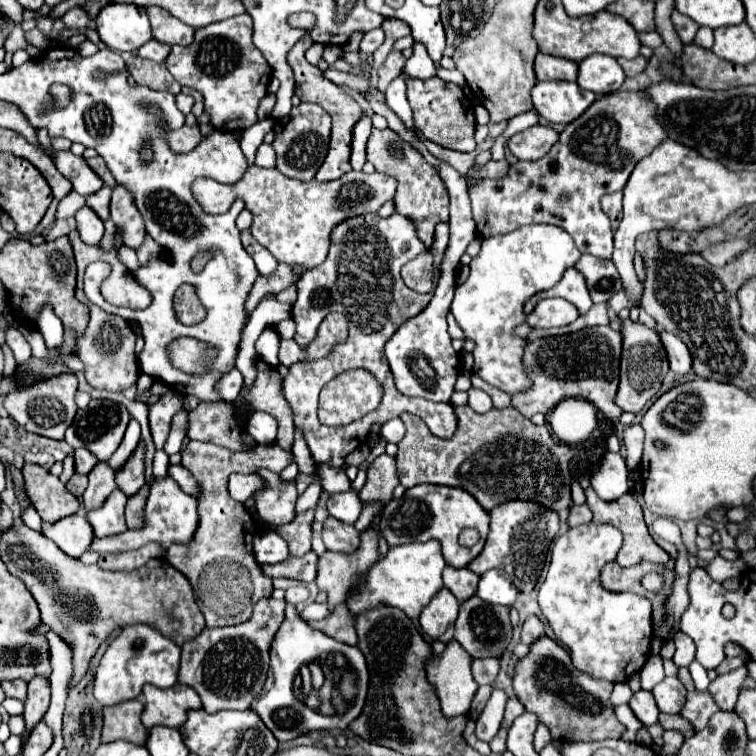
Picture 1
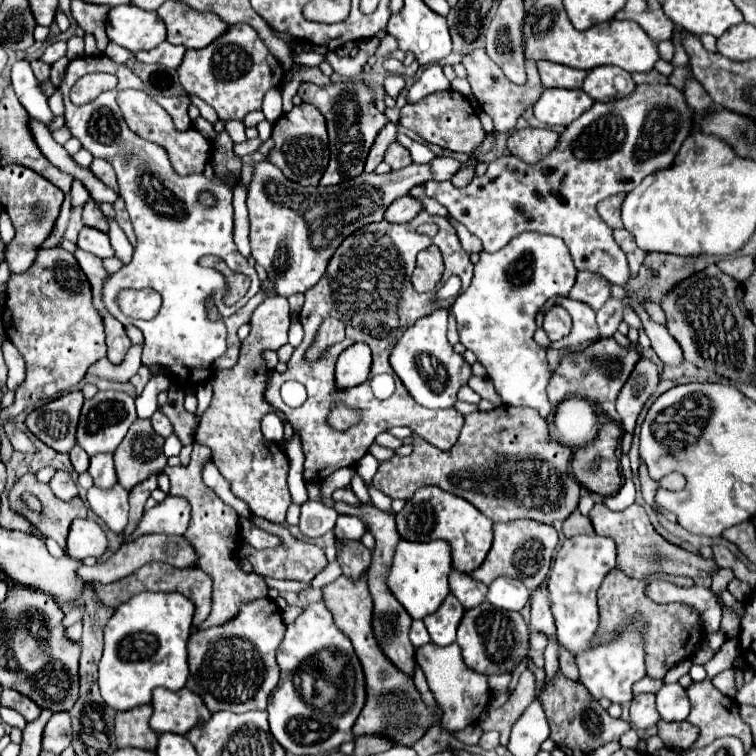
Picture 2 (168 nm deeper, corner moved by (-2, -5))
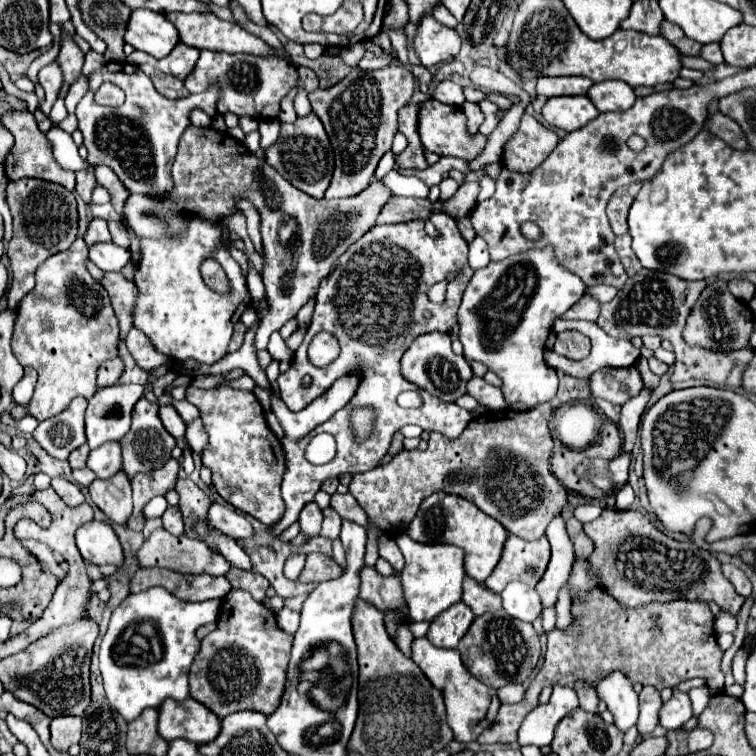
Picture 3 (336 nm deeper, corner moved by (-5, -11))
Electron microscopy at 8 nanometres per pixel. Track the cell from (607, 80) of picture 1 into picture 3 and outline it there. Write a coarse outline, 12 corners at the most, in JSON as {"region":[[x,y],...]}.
{"region":[[605,80],[587,92],[599,112],[629,110],[635,92],[619,80]]}

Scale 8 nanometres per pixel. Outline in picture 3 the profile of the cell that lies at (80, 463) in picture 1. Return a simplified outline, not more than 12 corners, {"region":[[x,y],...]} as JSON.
{"region":[[89,446],[75,448],[69,456],[71,468],[87,464]]}

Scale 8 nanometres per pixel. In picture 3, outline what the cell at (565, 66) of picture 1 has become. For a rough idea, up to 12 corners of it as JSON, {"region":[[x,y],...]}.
{"region":[[543,76],[537,94],[545,98],[587,94],[583,76]]}

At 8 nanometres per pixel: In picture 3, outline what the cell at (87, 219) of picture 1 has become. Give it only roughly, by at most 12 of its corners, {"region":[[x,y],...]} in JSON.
{"region":[[113,242],[91,246],[89,258],[103,272],[119,272],[131,260]]}

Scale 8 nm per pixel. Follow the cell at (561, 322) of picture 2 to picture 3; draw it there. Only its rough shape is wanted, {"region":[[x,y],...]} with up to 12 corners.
{"region":[[573,330],[557,334],[553,350],[583,360],[589,354],[587,336]]}

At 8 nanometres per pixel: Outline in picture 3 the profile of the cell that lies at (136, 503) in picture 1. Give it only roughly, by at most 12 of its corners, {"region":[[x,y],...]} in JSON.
{"region":[[179,462],[131,478],[133,514],[127,528],[143,530],[143,506],[175,488]]}

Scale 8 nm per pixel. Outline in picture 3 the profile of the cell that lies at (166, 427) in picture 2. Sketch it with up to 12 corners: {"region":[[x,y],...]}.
{"region":[[171,404],[159,408],[173,438],[185,436],[185,422]]}

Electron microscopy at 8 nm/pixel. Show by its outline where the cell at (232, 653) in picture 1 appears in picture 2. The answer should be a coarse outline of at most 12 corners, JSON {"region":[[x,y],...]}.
{"region":[[272,598],[192,632],[186,688],[266,710],[284,632]]}

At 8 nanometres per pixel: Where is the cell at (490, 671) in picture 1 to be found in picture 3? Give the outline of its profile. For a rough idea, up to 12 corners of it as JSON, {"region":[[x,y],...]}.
{"region":[[521,684],[499,688],[503,704],[517,704],[525,696]]}

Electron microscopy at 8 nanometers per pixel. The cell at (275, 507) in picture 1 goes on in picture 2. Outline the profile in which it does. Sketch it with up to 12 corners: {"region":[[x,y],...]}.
{"region":[[288,300],[252,314],[238,364],[214,370],[196,442],[254,516],[282,524],[288,458],[260,432],[262,352],[288,342]]}

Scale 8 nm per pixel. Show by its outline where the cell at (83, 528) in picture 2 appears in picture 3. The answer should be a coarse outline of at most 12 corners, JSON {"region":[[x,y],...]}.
{"region":[[91,520],[75,540],[85,562],[123,564],[111,524]]}

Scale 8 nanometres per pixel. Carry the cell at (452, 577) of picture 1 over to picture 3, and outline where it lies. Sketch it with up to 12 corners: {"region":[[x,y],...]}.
{"region":[[469,576],[463,602],[475,616],[501,608],[501,596]]}

